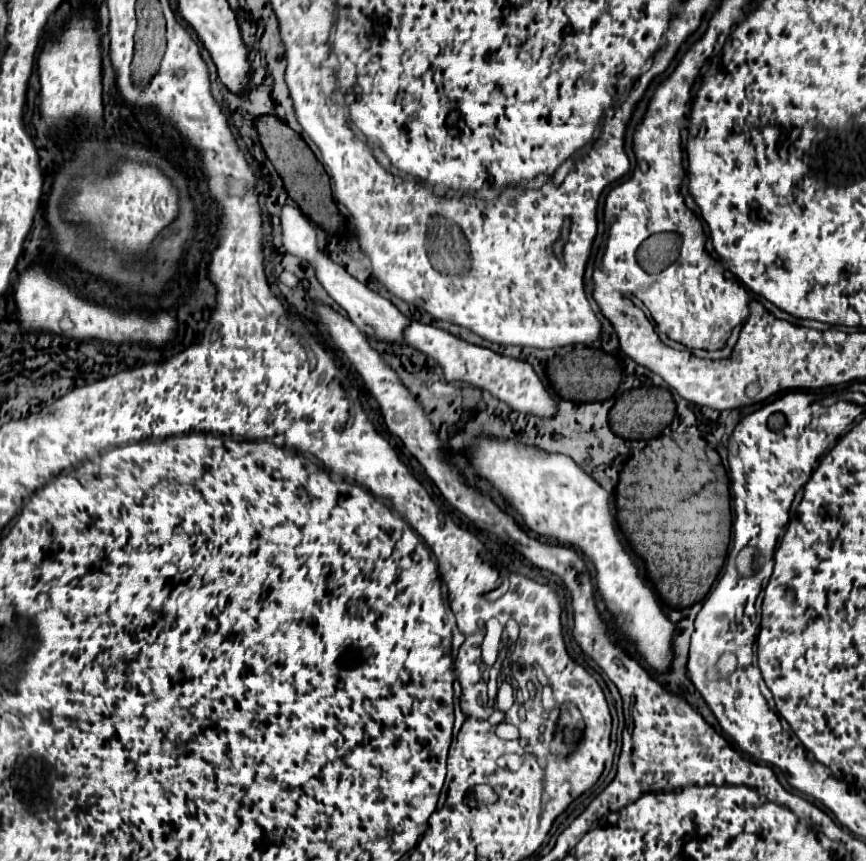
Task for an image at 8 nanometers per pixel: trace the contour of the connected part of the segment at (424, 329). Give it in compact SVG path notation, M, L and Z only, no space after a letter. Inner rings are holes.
M410 323L408 331L406 331L406 341L414 349L418 349L418 351L430 355L434 361L438 361L442 365L448 381L460 379L460 381L466 381L474 387L482 387L482 389L490 391L494 397L498 397L500 401L508 403L510 407L524 411L524 413L538 415L538 417L550 417L556 411L556 403L554 403L552 395L540 383L534 369L526 361L518 361L512 357L498 355L490 349L470 345L470 343L466 343L442 329L436 329L432 325L422 325L422 323Z

